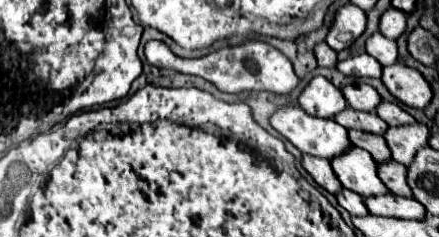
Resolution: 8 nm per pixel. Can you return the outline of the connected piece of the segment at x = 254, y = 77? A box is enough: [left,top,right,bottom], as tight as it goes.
[145,41,299,95]

